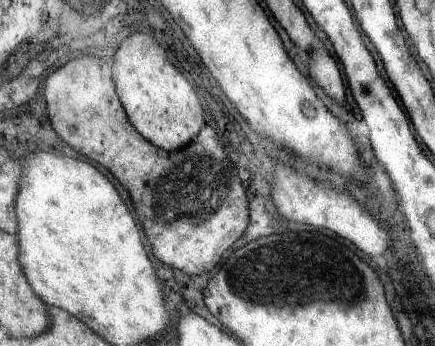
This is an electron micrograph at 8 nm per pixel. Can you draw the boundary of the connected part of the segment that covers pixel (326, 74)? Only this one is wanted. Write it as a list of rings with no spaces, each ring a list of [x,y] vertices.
[[[322,47],[309,53],[309,55],[311,55],[309,57],[309,69],[311,69],[313,79],[319,81],[321,89],[327,95],[331,95],[337,101],[343,101],[347,87],[345,87],[339,74],[338,63]]]

